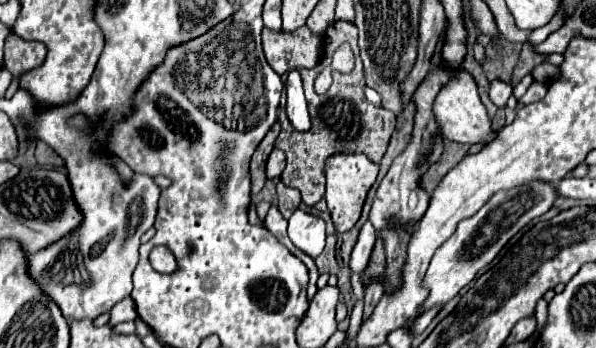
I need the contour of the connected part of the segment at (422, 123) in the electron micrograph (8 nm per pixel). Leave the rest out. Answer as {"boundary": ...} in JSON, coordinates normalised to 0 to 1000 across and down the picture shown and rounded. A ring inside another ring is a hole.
{"boundary":[[[738,187],[708,233],[708,244],[698,256],[695,267],[695,302],[698,302],[698,330],[695,330],[695,371],[691,371],[691,399],[681,417],[681,428],[658,463],[658,480],[651,486],[648,509],[641,514],[628,583],[624,583],[624,606],[621,606],[621,641],[631,652],[631,664],[641,675],[644,704],[648,704],[648,744],[651,744],[651,767],[648,767],[648,836],[664,830],[671,813],[671,779],[674,761],[681,750],[681,710],[688,693],[688,670],[681,664],[681,647],[691,647],[691,635],[698,641],[718,595],[721,560],[705,537],[705,514],[715,497],[718,474],[728,474],[742,434],[745,434],[745,394],[738,382],[738,365],[732,359],[732,336],[725,325],[725,290],[732,284],[732,267],[738,267],[738,244],[745,244],[745,233],[752,233],[752,210],[745,210],[738,198]],[[695,549],[701,549],[701,578],[695,583],[698,566]]]}

